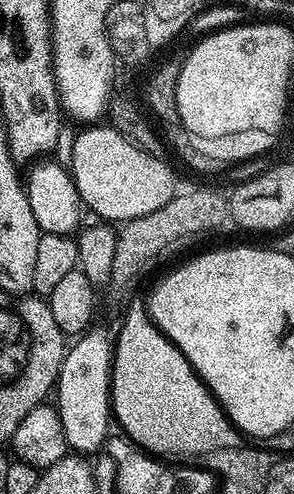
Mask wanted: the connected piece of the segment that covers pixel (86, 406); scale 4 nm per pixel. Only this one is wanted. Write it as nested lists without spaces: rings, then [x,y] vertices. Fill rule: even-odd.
[[[98,326],[90,327],[89,331],[76,337],[65,353],[65,361],[61,363],[61,372],[55,385],[55,407],[63,422],[65,443],[74,453],[96,454],[101,451],[110,435],[111,424],[111,365],[113,363],[114,341]]]

